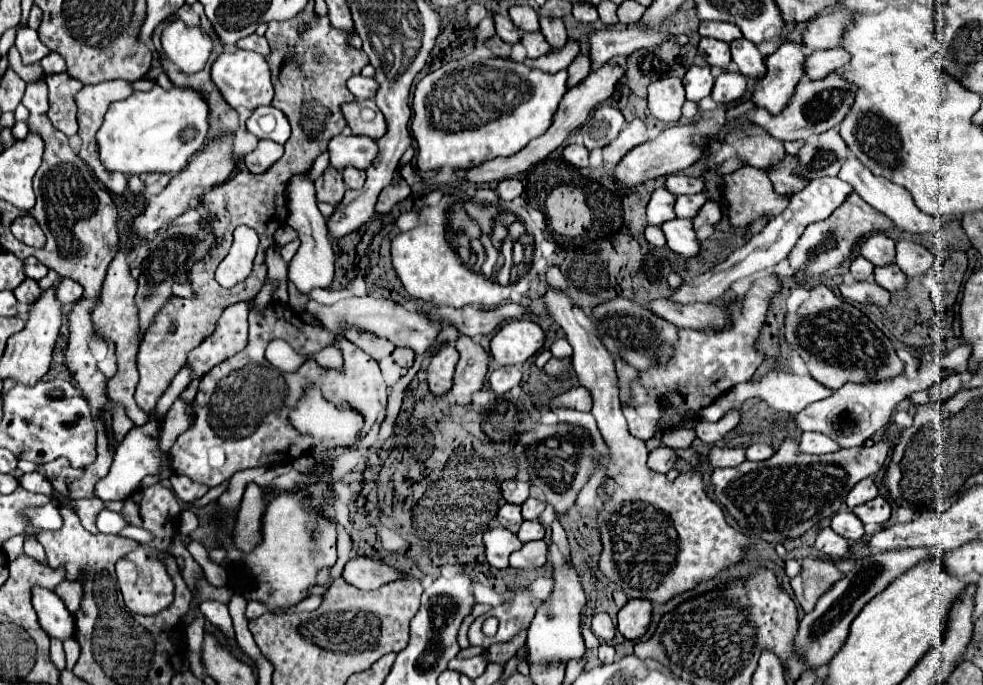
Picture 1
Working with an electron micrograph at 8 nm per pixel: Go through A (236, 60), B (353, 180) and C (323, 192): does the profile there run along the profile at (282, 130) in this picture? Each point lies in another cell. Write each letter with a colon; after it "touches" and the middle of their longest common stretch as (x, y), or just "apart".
A: touches (261, 105)
B: apart
C: apart

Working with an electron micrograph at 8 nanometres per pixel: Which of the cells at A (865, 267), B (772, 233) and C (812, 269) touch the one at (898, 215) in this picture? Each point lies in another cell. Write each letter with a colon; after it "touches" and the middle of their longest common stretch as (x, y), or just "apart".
A: apart
B: touches (846, 182)
C: touches (874, 207)

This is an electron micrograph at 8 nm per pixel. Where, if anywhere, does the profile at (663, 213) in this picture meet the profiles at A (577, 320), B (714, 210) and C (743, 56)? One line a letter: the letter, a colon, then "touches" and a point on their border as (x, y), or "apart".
A: apart
B: apart
C: apart

